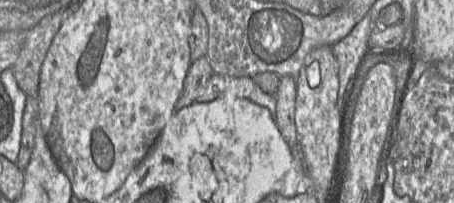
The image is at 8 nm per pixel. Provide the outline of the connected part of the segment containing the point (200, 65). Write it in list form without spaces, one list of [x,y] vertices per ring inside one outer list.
[[[205,56],[191,62],[184,79],[182,93],[175,103],[175,111],[193,104],[205,89],[213,73],[209,60]]]

